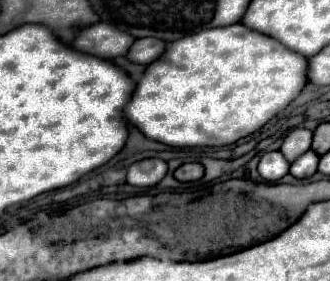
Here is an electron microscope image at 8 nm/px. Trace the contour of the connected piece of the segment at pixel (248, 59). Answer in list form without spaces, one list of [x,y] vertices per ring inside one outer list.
[[[241,23],[229,25],[229,27],[217,27],[217,29],[205,29],[201,33],[183,37],[179,41],[173,41],[165,47],[165,51],[161,53],[161,57],[157,61],[153,61],[151,65],[147,65],[143,77],[137,81],[135,91],[129,99],[129,103],[123,109],[125,119],[135,125],[147,139],[151,141],[159,141],[163,145],[169,147],[223,147],[223,145],[233,145],[235,141],[243,139],[245,135],[251,135],[253,131],[257,131],[259,127],[263,127],[275,113],[279,113],[283,107],[287,107],[305,87],[305,59],[297,57],[297,53],[289,53],[289,49],[285,49],[285,45],[281,45],[279,41],[273,41],[261,33],[253,33],[253,29],[247,29]]]

